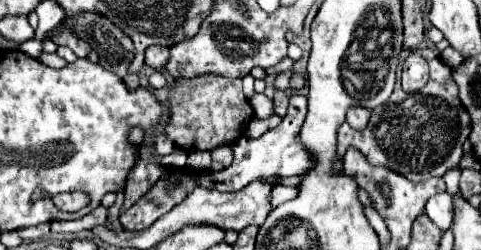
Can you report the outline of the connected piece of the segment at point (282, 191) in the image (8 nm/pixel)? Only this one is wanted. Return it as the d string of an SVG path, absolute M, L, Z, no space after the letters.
M292 178L292 180L288 180L288 184L284 184L284 180L280 180L282 185L285 186L276 186L274 188L274 192L272 192L272 206L276 208L278 204L282 204L282 202L286 202L286 200L292 200L292 196L298 196L296 194L296 186L299 185L301 178Z

